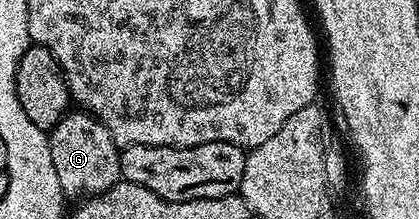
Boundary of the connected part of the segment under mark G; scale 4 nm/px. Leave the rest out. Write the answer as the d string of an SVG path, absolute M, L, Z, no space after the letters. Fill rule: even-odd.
M73 110L61 119L57 127L51 128L48 143L52 147L54 173L58 173L58 185L62 185L69 200L101 195L121 182L121 148L116 146L108 130L83 110Z

